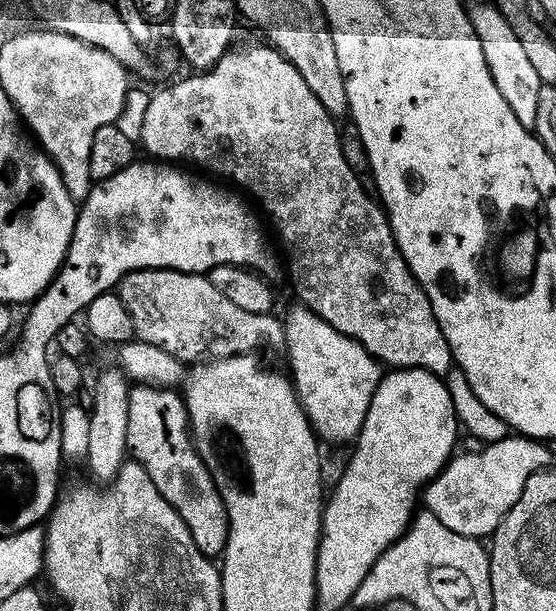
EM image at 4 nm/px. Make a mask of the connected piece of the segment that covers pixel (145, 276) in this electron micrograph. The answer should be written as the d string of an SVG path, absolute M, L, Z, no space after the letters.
M132 270L117 283L115 292L123 300L127 312L131 312L131 324L136 341L155 344L163 352L171 352L182 364L200 364L214 358L230 358L236 354L253 354L260 346L280 347L283 342L283 326L273 319L272 313L243 312L231 304L205 274L188 274L182 270Z

